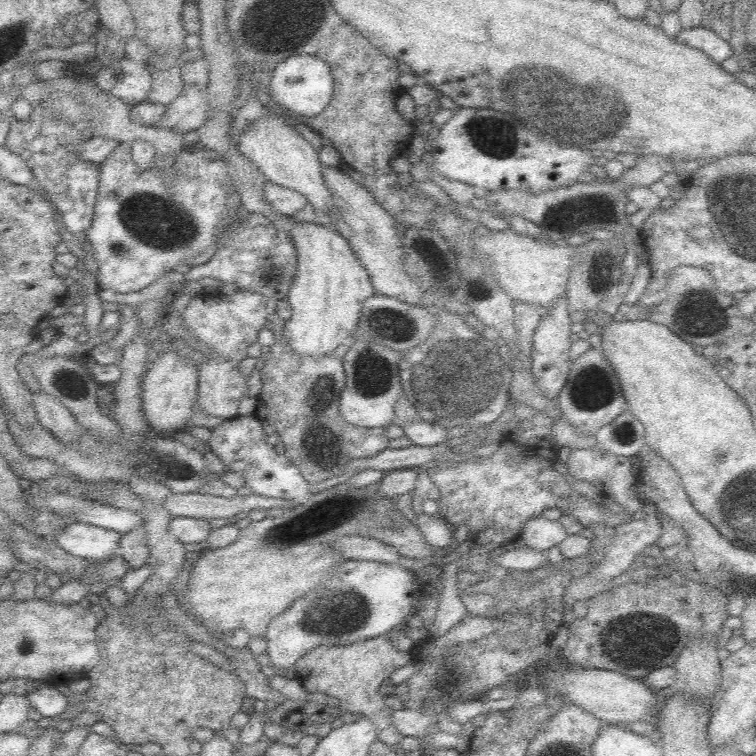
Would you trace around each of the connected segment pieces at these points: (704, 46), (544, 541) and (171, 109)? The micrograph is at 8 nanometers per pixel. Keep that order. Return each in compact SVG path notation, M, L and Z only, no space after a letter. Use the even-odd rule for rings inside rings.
M691 27L682 29L675 39L692 48L703 50L717 65L727 58L736 57L736 52L728 40L720 38L709 27Z
M543 514L530 518L518 539L534 550L544 552L552 547L556 547L564 540L567 532L560 524L560 521L550 520Z
M186 86L180 96L176 96L165 107L160 120L153 126L168 128L184 135L201 128L206 120L206 110L208 110L208 103L206 103L204 90L196 86Z

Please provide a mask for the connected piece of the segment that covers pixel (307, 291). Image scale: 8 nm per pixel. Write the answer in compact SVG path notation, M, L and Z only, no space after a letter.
M300 222L290 228L290 234L298 250L298 270L288 294L287 302L291 304L291 317L288 321L282 322L283 333L292 350L304 358L312 354L320 354L320 356L330 354L342 344L344 338L352 334L362 314L362 304L375 294L375 290L368 271L361 265L361 260L354 254L353 248L350 248L349 240L346 240L336 228L332 230L331 222L330 226Z

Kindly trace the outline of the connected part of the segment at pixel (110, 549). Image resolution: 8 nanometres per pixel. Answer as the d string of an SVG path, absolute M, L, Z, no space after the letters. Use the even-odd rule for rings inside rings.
M72 522L56 533L54 538L55 543L66 552L91 561L106 560L114 554L122 535L108 528Z

